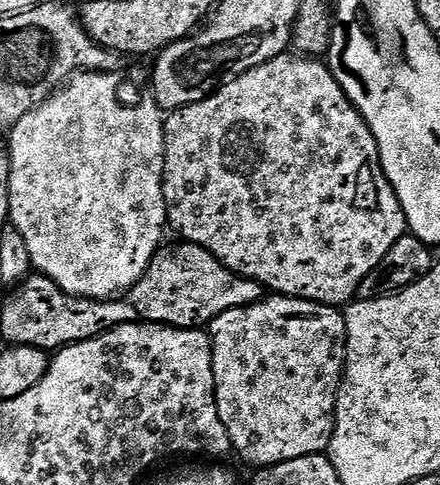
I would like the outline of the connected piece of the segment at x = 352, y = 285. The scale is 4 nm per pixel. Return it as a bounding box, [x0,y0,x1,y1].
[165,55,406,307]

